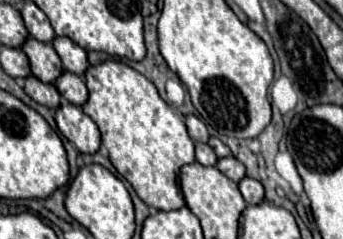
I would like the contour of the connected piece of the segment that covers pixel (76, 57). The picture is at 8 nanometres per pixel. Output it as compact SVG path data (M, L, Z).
M55 37L53 39L53 49L57 51L57 55L63 61L63 67L79 77L83 77L85 69L87 69L87 51L83 47L79 47L77 43L73 43L69 37Z

